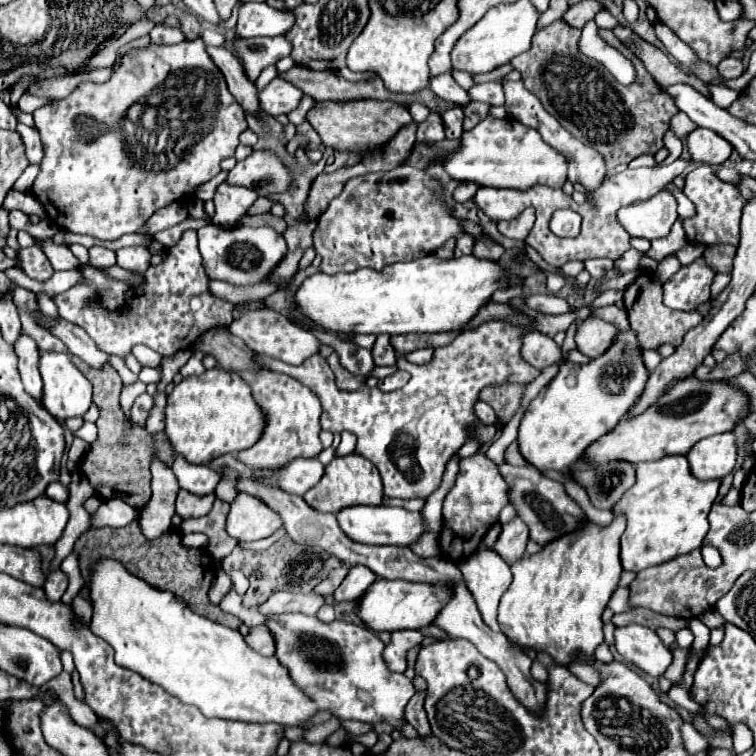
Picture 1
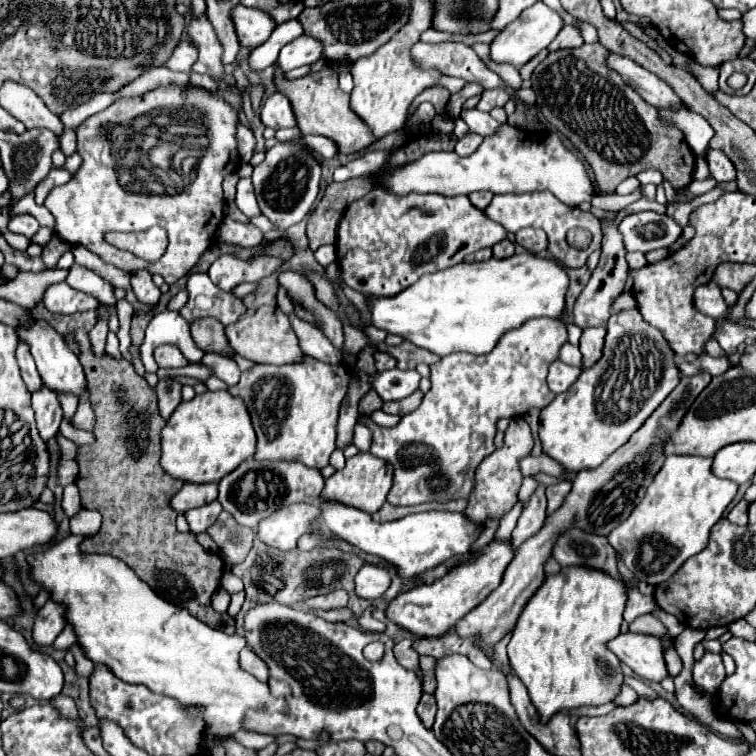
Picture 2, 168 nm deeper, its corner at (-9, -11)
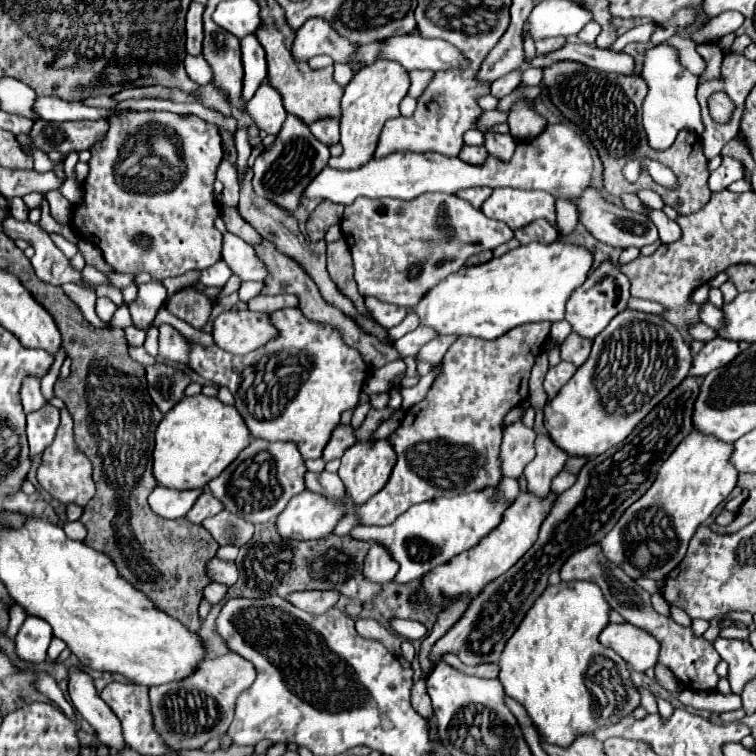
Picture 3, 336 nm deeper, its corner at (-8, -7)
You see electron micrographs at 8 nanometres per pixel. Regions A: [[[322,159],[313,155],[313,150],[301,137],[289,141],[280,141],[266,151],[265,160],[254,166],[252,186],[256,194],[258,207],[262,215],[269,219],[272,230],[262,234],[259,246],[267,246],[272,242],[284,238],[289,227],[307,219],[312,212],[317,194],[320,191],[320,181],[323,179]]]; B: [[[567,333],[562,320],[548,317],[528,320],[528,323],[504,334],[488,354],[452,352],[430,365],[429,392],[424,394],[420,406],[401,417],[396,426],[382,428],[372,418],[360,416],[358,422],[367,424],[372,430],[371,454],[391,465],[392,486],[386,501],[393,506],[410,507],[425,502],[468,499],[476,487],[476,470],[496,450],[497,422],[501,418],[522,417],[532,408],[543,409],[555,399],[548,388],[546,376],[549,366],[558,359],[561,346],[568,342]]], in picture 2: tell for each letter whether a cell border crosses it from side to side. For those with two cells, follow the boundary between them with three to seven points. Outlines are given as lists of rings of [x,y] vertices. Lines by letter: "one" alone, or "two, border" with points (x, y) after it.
A: one
B: one

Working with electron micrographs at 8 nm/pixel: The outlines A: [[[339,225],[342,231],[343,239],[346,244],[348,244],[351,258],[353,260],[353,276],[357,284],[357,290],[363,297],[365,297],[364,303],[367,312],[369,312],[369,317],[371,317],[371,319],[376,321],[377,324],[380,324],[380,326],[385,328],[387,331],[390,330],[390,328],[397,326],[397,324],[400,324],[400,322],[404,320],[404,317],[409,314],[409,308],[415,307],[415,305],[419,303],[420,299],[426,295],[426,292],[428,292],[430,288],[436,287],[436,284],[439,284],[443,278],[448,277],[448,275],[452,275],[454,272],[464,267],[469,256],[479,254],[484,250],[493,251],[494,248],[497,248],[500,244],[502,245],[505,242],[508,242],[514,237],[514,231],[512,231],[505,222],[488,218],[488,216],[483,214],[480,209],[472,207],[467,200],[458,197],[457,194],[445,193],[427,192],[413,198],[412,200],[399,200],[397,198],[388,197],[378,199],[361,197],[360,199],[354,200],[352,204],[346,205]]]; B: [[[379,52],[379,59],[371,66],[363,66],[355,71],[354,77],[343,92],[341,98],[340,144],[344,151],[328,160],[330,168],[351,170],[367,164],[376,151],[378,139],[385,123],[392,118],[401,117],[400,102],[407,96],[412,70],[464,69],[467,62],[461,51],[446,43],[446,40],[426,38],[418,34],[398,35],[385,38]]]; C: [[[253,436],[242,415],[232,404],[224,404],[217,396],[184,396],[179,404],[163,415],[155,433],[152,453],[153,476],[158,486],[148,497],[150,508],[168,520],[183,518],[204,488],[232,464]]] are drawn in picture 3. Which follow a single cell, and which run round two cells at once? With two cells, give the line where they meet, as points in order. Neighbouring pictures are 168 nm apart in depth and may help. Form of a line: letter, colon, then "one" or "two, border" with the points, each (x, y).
A: two, border (365, 297), (373, 296), (382, 301), (408, 309)
B: two, border (379, 59), (393, 59), (408, 73)
C: two, border (158, 485), (173, 487), (178, 490), (203, 488)

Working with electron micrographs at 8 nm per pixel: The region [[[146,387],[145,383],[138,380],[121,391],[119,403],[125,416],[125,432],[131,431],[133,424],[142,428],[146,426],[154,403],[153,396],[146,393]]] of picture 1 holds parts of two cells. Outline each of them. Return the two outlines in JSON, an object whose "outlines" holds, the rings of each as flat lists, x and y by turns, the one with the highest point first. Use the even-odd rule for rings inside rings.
{"outlines":[[[135,381,133,385,123,388,119,397,120,408,124,412,125,416,125,432,131,431,133,422,131,409,134,400,140,396,140,394,146,392,147,385,142,381]],[[146,392,140,394,140,396,134,400,131,409,133,424,137,424,140,427,145,428,146,420,148,419,153,403,153,396]]]}

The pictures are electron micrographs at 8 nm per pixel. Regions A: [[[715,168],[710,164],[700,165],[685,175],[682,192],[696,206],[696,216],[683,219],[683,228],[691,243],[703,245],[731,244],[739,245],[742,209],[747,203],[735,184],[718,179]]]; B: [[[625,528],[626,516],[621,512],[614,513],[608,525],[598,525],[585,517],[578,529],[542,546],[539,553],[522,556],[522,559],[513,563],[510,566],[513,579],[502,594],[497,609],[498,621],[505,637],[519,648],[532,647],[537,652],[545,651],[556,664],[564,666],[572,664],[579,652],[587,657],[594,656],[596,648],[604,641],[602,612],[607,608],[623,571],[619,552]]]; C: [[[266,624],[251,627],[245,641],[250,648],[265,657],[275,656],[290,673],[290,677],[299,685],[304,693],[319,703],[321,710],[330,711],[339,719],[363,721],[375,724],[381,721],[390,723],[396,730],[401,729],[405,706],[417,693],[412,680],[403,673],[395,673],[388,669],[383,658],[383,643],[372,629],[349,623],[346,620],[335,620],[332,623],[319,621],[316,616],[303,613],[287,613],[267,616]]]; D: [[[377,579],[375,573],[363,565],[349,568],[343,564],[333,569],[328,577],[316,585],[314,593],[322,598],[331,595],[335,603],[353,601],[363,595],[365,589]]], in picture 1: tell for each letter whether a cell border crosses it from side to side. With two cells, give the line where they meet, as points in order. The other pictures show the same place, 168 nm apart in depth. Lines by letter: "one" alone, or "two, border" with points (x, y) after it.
A: one
B: one
C: two, border (264, 624), (273, 635), (275, 655)
D: two, border (349, 568), (340, 582), (332, 595)

